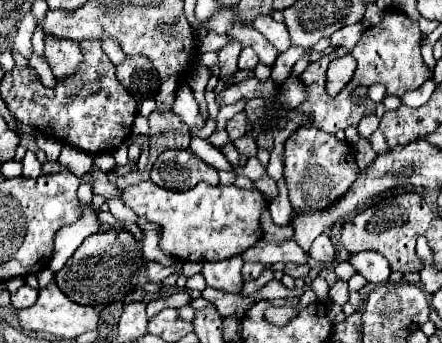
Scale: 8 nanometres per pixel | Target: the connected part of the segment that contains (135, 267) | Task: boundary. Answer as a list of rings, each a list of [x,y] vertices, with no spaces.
[[[127,230],[97,232],[87,236],[83,244],[75,250],[75,254],[67,260],[67,264],[55,274],[57,286],[73,300],[85,306],[103,308],[107,304],[123,300],[131,290],[135,290],[139,274],[145,266],[141,246]]]

